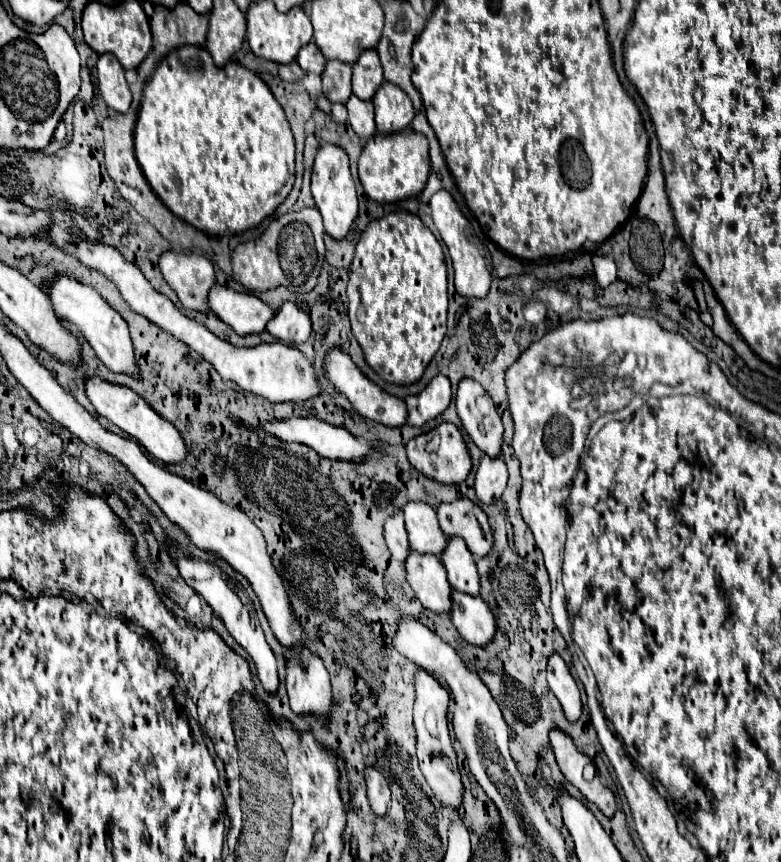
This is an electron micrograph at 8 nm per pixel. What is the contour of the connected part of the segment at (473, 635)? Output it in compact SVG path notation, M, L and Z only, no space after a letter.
M452 591L450 619L460 637L472 645L486 645L494 635L494 615L490 607L474 595Z

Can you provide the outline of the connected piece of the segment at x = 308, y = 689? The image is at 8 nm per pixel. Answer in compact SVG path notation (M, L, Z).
M304 645L286 649L286 691L294 713L326 715L330 711L328 671L322 659Z

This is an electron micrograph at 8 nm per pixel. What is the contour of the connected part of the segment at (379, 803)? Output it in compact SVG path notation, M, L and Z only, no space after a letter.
M368 769L366 771L366 785L368 785L368 799L372 805L372 811L376 815L386 815L388 811L388 803L390 803L390 785L386 781L386 777L376 771L376 769Z

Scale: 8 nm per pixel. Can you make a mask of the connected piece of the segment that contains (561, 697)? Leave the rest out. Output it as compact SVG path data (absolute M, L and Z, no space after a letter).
M552 653L548 657L546 673L548 673L548 685L550 685L552 693L558 697L558 701L562 703L566 717L570 721L576 721L580 717L580 709L582 709L580 691L578 691L574 677L570 675L566 661L558 653Z

